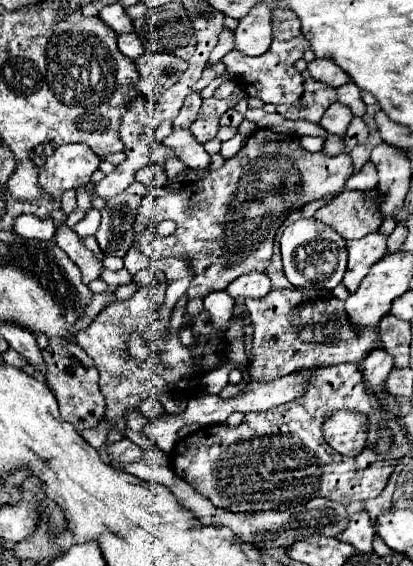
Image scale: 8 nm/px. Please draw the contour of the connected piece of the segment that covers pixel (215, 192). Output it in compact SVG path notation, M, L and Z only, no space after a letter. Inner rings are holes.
M255 132L255 136L249 136L247 142L245 142L245 146L243 146L233 158L225 160L223 168L219 168L217 172L211 172L211 174L207 174L205 178L201 178L201 180L197 180L197 182L187 182L187 184L183 184L183 186L177 188L177 190L165 188L165 186L163 186L163 188L155 188L153 192L149 192L147 196L141 198L141 204L139 204L139 210L137 210L137 218L135 218L135 222L133 222L133 234L135 234L133 242L135 242L135 248L137 248L139 252L143 252L151 262L161 260L161 258L169 258L169 256L175 256L175 258L187 256L187 262L189 262L189 266L193 268L193 280L191 280L191 286L189 286L187 292L185 292L189 300L193 300L193 298L205 298L209 292L215 292L215 290L225 290L235 278L239 278L239 276L243 276L243 274L247 274L247 272L265 272L267 266L269 266L271 254L273 254L275 232L277 232L277 228L283 224L283 220L285 220L293 210L299 210L299 208L303 208L305 204L309 204L309 202L313 202L313 200L319 200L319 198L329 196L329 194L339 194L339 192L343 190L345 180L353 174L353 164L351 164L351 158L349 158L349 156L327 156L325 152L307 152L307 150L301 148L299 138L285 136L283 140L263 140L263 142L255 142L255 144L253 144L253 140L257 140L257 132ZM163 220L173 220L173 222L177 224L177 230L175 230L173 234L169 234L169 236L159 238L159 236L155 236L155 230L157 230L159 222L163 222Z

